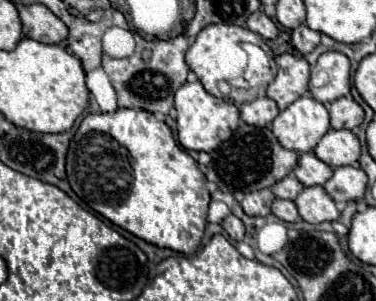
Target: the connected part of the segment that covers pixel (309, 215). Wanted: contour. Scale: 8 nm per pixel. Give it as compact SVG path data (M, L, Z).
M322 186L304 188L294 202L298 206L302 220L306 220L310 224L332 222L332 220L340 218L336 202L328 196L328 192Z

